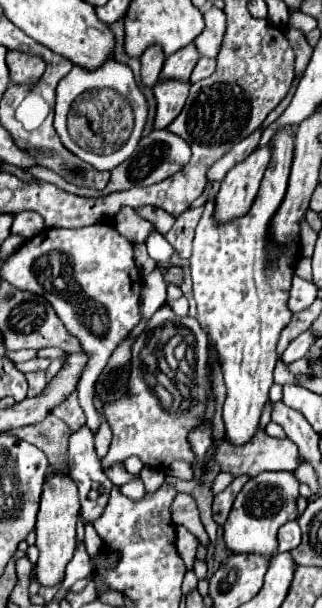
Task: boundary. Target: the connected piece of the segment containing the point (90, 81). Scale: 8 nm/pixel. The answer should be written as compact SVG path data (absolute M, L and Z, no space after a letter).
M112 59L92 73L74 67L56 87L54 111L54 129L62 145L94 169L112 171L124 163L140 143L148 103L134 81L132 69Z

